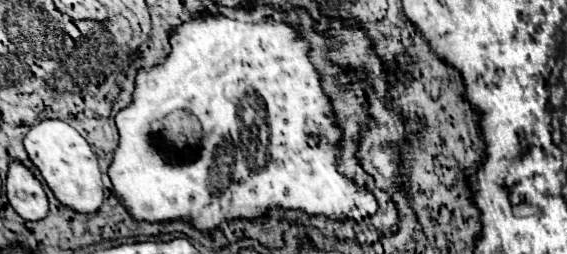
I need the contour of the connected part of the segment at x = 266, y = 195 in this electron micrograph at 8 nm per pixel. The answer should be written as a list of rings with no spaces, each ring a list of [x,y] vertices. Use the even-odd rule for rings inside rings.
[[[205,16],[181,24],[171,34],[171,54],[153,70],[139,70],[133,102],[115,118],[121,140],[115,150],[109,178],[129,214],[137,220],[163,222],[187,218],[195,228],[211,232],[227,218],[259,218],[269,206],[301,208],[313,216],[335,220],[363,218],[377,212],[375,198],[367,190],[351,184],[335,168],[337,126],[329,118],[329,100],[321,90],[321,78],[307,58],[307,42],[297,38],[293,26],[281,24],[239,24],[225,16]],[[173,110],[189,110],[201,124],[203,138],[197,154],[173,156],[153,146],[151,124]],[[307,124],[325,126],[319,136],[309,132]]]

